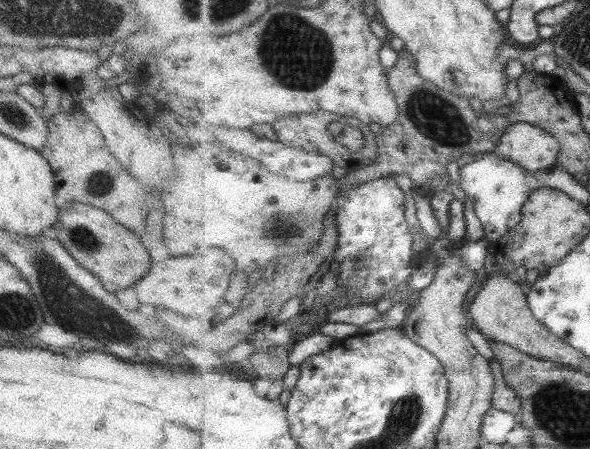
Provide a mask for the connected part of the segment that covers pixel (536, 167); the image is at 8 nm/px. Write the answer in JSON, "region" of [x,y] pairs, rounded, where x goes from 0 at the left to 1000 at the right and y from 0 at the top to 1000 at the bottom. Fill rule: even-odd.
{"region":[[[893,272],[864,278],[837,336],[847,350],[905,383],[939,370],[949,339],[949,316],[939,301]]]}

